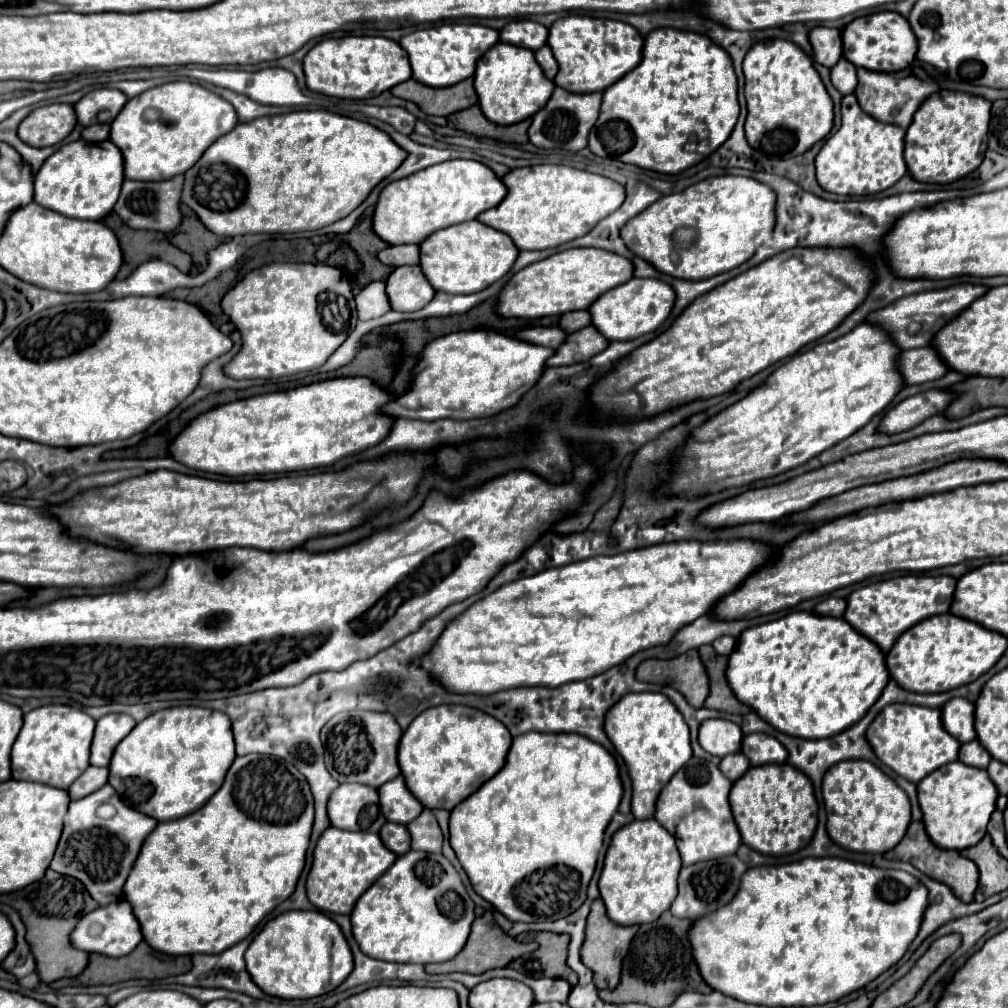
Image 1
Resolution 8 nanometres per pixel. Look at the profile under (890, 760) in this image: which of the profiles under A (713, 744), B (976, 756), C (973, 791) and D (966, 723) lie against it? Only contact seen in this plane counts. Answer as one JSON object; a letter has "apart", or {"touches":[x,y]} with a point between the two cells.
{"A":"apart","B":{"touches":[958,751]},"C":{"touches":[936,769]},"D":{"touches":[946,729]}}

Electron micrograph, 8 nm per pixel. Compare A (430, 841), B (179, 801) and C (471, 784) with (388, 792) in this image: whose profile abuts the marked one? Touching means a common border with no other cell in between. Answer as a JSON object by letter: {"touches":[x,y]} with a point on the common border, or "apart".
{"A":{"touches":[416,817]},"B":"apart","C":{"touches":[410,791]}}

